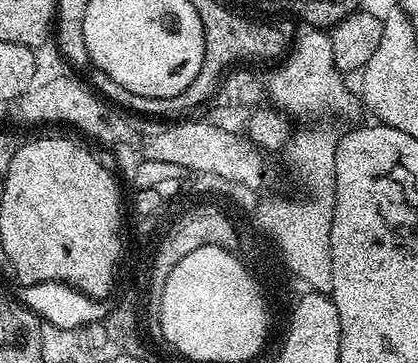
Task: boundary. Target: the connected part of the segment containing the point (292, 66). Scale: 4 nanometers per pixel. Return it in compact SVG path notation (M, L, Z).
M303 30L299 37L294 37L289 51L286 53L283 65L265 80L265 92L271 95L270 103L279 111L284 112L291 118L296 116L308 116L311 120L319 120L322 116L339 115L341 119L347 120L361 112L361 100L357 95L347 89L344 73L339 71L338 66L333 62L333 42L330 35L323 30Z

